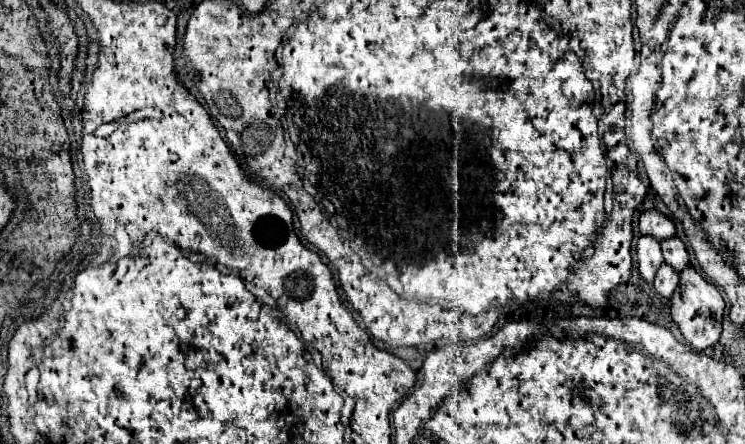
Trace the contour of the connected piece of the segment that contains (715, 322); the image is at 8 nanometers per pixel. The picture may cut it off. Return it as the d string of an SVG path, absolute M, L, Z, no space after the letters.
M686 268L680 272L680 282L676 292L670 300L670 314L676 326L680 328L684 340L698 352L704 352L706 348L714 346L718 342L718 336L722 332L722 314L724 314L724 300L716 286L706 282L694 268Z

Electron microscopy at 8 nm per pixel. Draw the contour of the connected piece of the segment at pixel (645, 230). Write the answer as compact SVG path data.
M646 210L646 212L642 212L638 228L640 228L642 236L654 236L654 240L658 240L658 242L676 236L676 228L674 228L672 218L664 216L658 210Z

